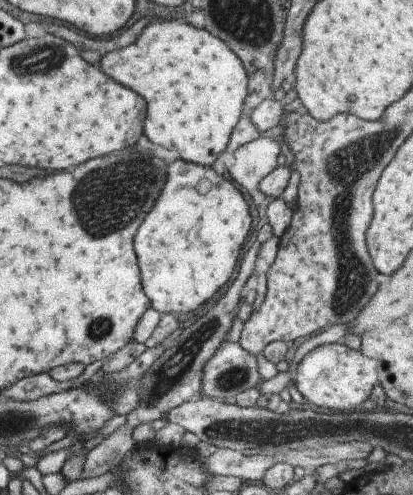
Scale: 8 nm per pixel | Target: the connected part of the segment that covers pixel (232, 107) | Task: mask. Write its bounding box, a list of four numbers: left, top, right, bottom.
[98,21,248,167]

